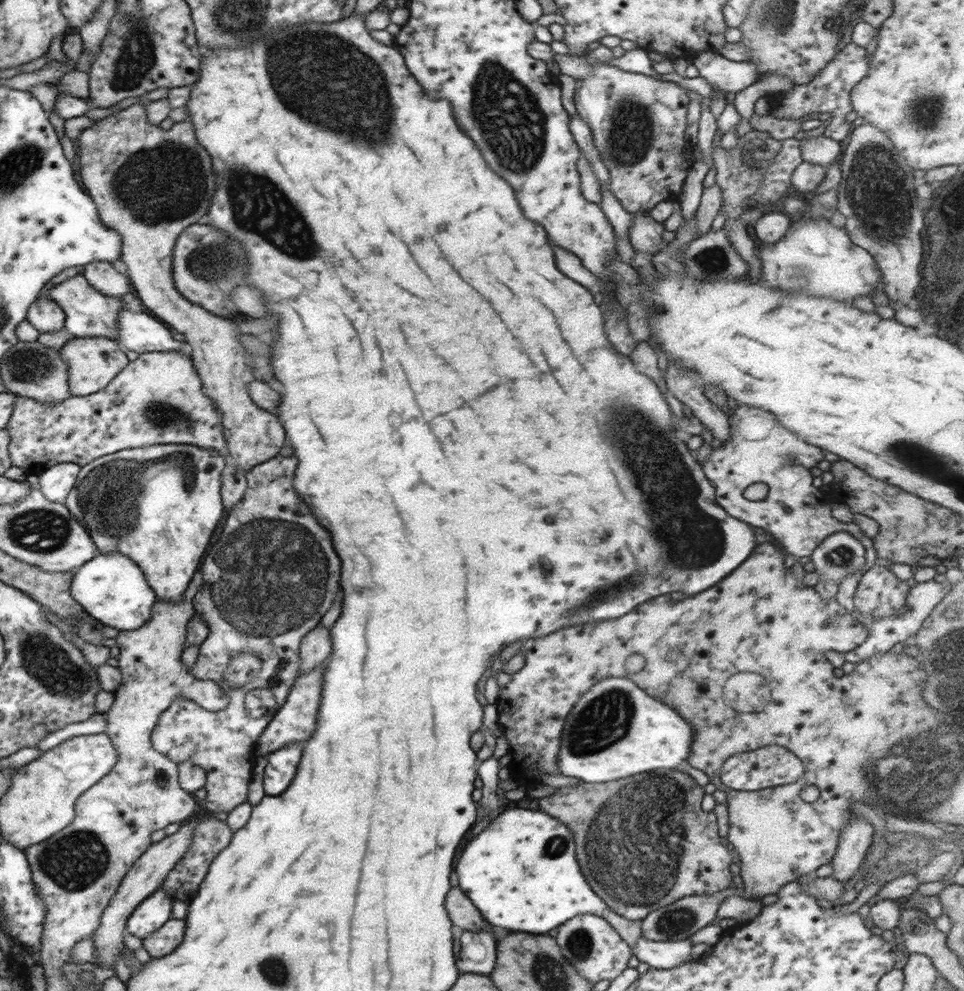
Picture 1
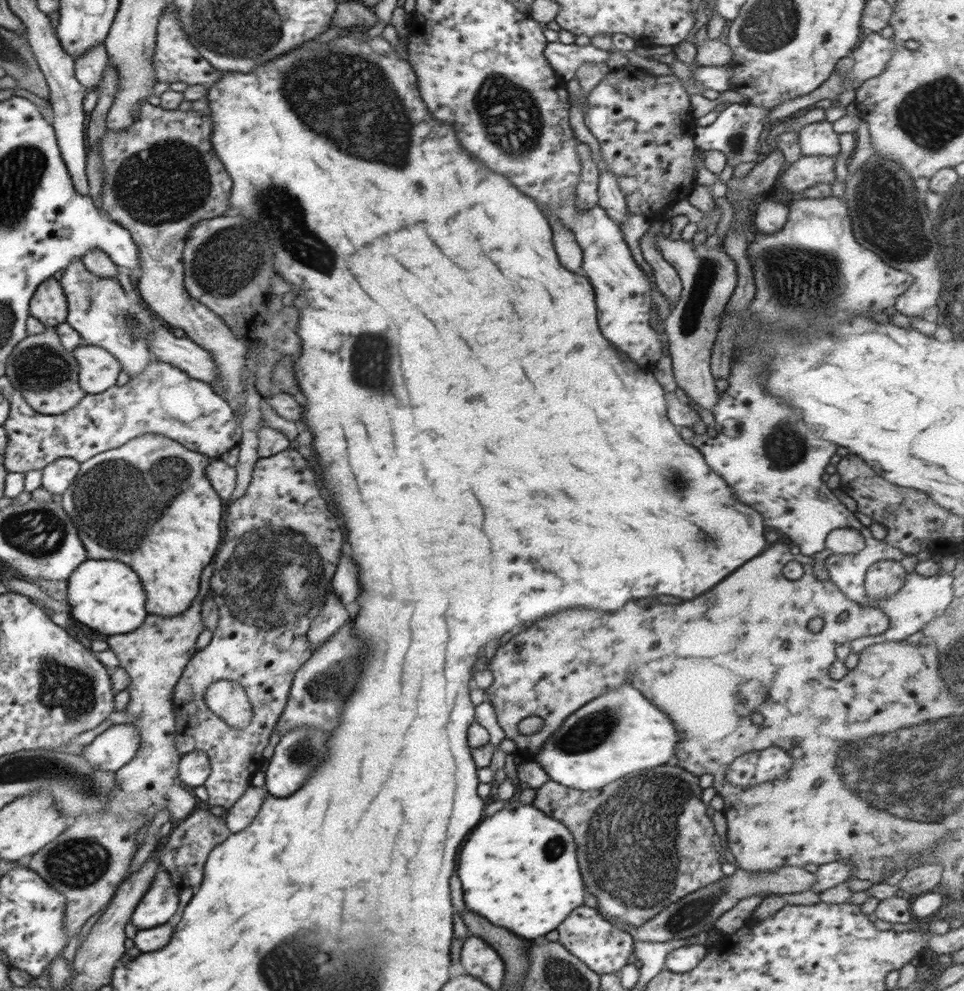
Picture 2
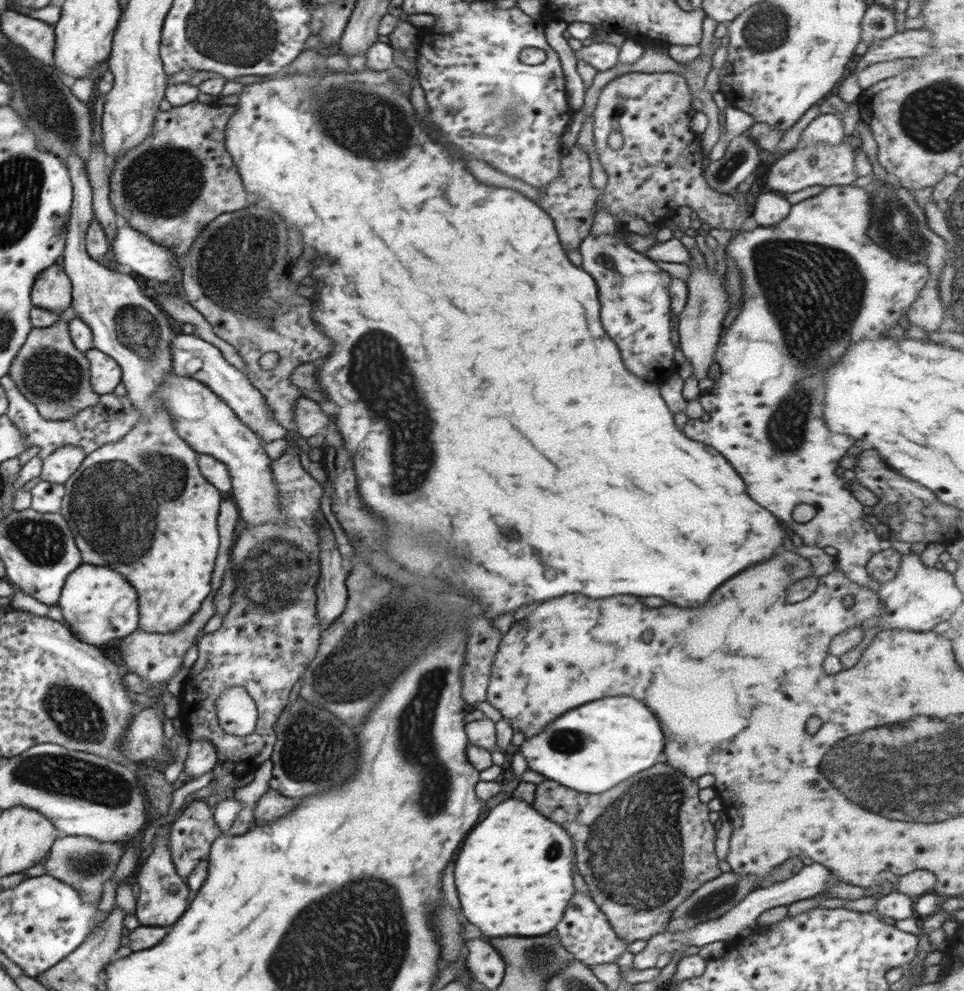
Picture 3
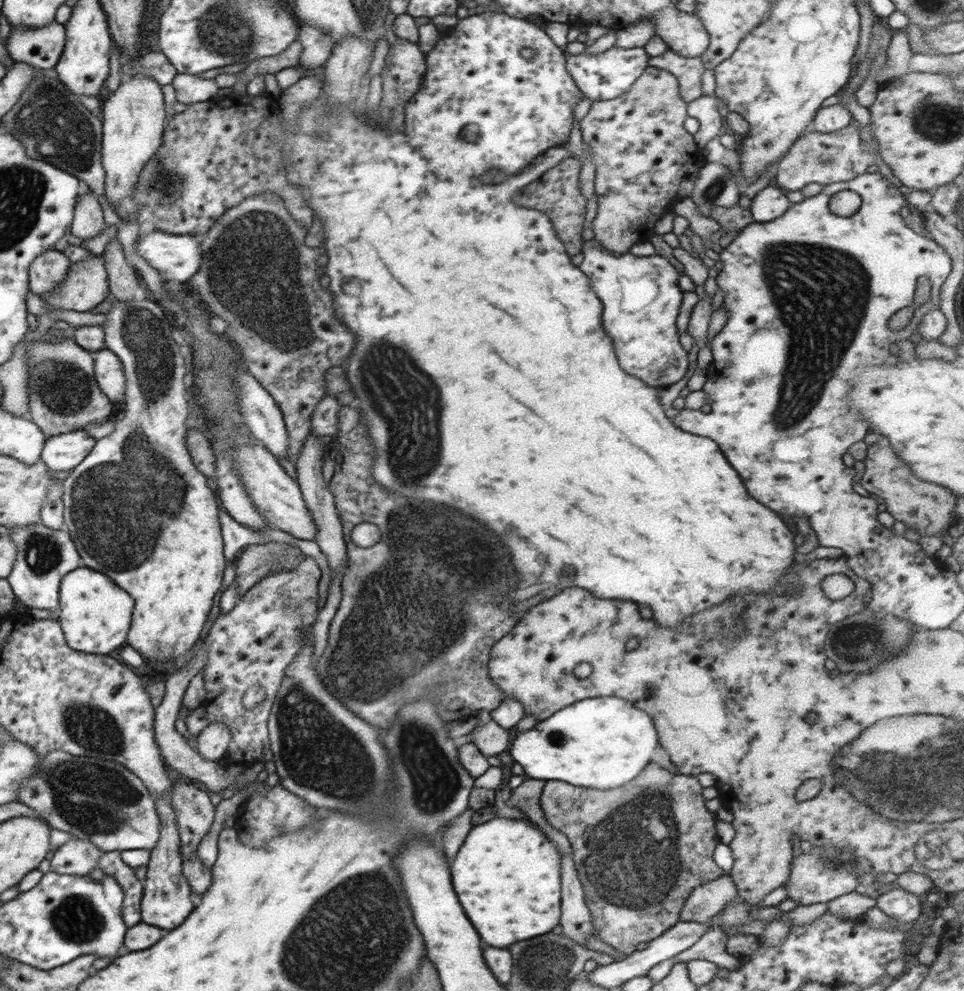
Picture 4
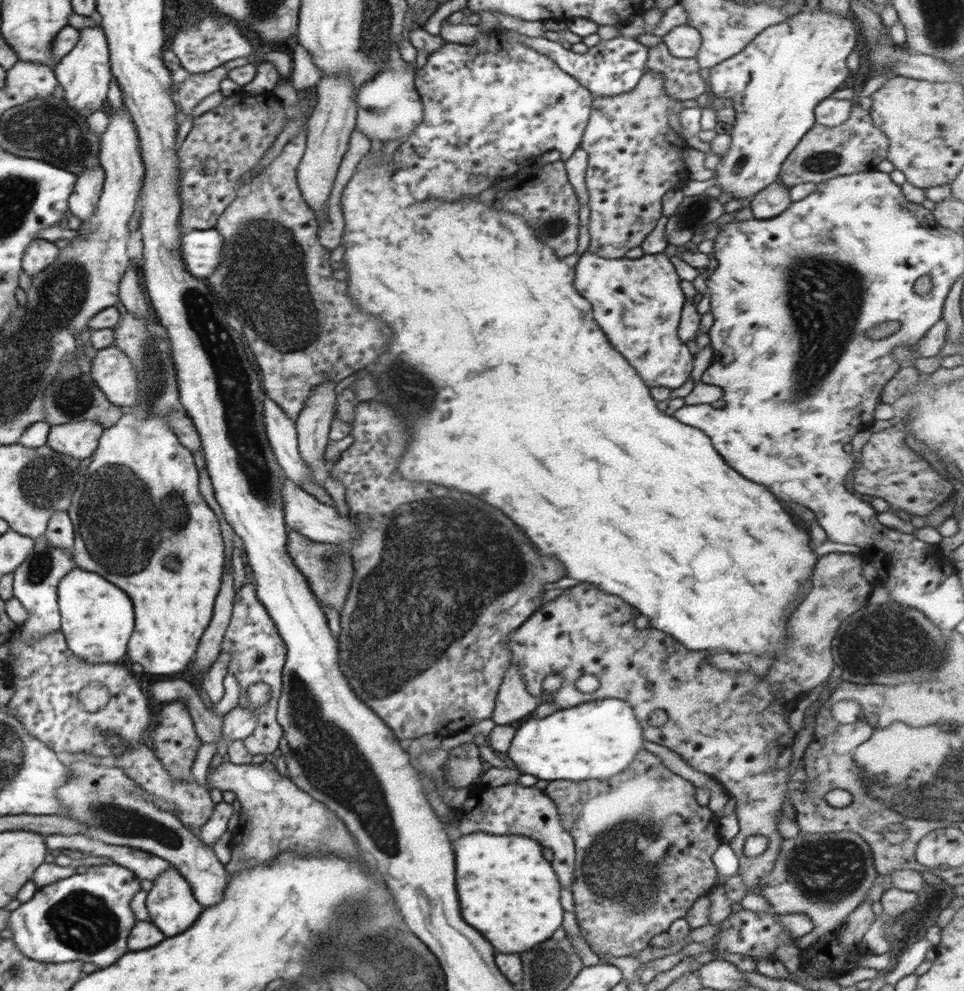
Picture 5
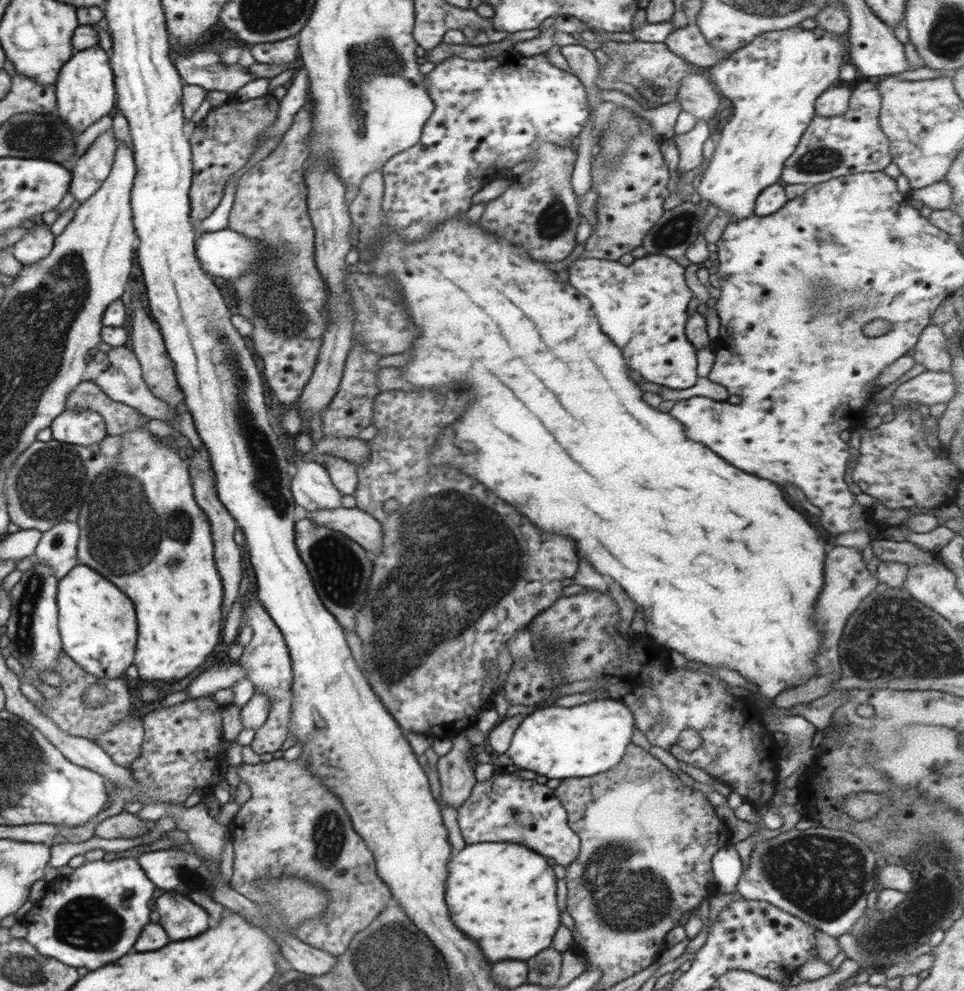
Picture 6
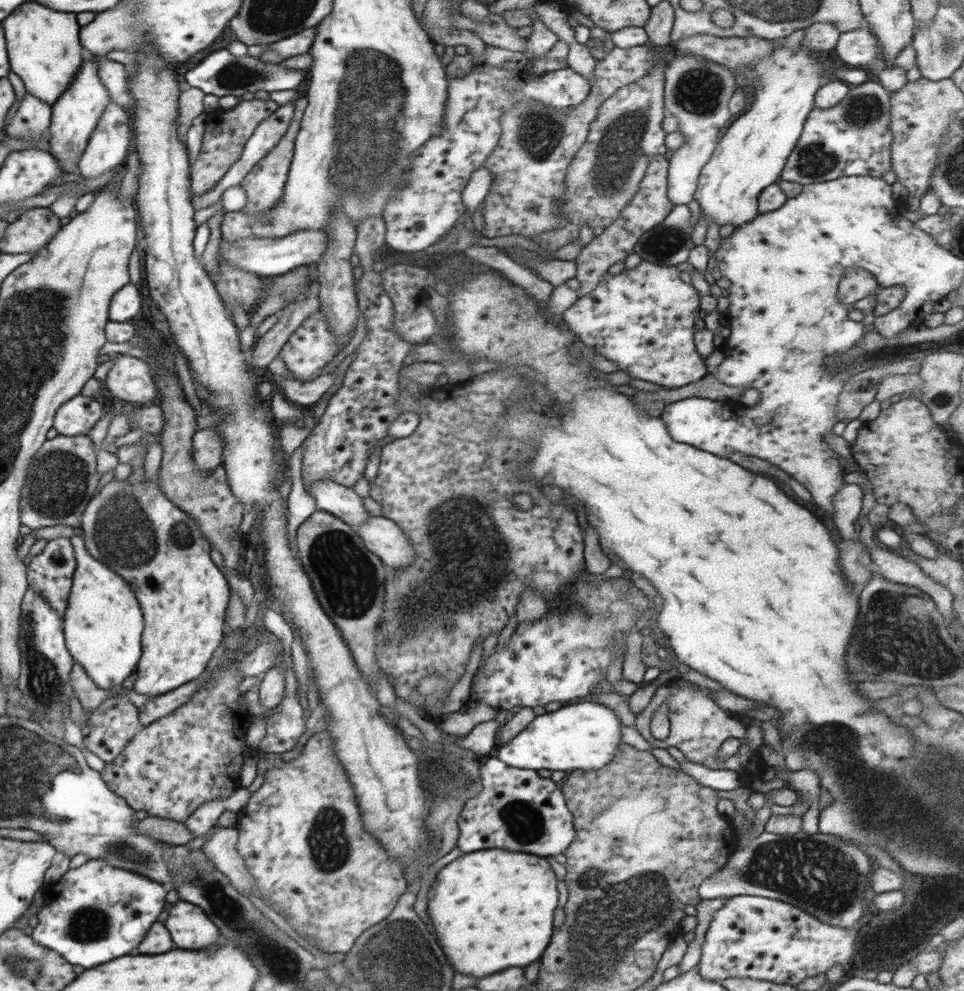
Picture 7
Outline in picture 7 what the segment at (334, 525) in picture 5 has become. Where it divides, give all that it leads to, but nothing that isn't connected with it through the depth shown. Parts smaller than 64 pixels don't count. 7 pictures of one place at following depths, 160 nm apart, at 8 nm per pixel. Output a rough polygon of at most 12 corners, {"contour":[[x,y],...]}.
{"contour":[[386,517],[355,528],[366,548],[390,569],[415,561],[404,531]]}

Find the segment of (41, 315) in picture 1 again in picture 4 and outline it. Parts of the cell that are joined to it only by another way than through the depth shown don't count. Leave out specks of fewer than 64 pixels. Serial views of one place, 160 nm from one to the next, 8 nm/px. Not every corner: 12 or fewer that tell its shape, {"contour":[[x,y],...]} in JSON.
{"contour":[[61,246],[29,266],[29,290],[42,297],[59,288],[70,264]]}

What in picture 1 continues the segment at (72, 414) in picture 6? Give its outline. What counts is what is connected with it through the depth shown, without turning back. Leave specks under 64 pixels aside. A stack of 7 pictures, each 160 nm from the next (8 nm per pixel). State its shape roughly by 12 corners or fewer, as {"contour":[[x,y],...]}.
{"contour":[[56,463],[39,474],[50,502],[64,503],[81,465]]}

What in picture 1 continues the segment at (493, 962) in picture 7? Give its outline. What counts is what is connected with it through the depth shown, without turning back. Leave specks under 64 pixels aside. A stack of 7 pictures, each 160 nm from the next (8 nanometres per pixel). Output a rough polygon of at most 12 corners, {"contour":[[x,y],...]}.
{"contour":[[505,809],[454,874],[494,926],[546,934],[578,914],[639,952],[639,922],[592,892],[572,832]]}

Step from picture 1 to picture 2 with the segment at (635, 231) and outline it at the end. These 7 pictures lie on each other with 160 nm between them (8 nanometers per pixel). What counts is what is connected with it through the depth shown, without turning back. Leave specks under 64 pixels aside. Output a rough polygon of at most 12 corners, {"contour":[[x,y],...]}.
{"contour":[[656,245],[681,297],[663,320],[674,379],[699,408],[719,401],[716,318],[737,285],[724,248]]}

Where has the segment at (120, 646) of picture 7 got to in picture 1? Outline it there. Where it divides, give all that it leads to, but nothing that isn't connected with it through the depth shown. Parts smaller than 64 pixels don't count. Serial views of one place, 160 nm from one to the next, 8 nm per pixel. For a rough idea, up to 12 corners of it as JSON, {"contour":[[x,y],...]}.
{"contour":[[100,554],[70,594],[92,619],[136,630],[156,594],[135,562]]}

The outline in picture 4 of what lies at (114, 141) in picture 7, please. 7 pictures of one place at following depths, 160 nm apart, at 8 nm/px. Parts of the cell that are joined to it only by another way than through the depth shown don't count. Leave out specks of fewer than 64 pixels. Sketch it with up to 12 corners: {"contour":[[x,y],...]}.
{"contour":[[91,190],[77,197],[72,235],[92,239],[106,228]]}

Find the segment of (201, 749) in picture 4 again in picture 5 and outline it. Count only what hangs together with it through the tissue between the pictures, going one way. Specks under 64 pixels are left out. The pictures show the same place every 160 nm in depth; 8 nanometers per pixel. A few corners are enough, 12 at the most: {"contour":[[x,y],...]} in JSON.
{"contour":[[236,707],[224,717],[222,738],[216,741],[220,756],[226,742],[243,740],[253,733],[254,713]]}

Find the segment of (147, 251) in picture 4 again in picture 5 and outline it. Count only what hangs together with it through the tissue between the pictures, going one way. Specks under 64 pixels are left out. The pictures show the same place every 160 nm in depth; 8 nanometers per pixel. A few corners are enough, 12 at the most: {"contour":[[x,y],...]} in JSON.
{"contour":[[215,229],[182,233],[186,270],[206,278],[217,269],[224,239]]}

